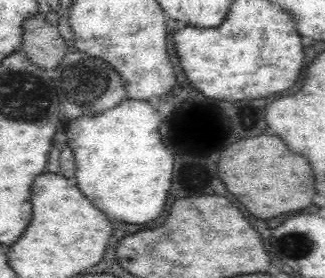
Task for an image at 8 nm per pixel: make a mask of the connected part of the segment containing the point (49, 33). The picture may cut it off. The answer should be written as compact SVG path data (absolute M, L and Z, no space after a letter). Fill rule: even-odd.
M31 16L23 22L22 40L20 49L27 55L27 58L43 70L48 72L57 68L61 64L62 58L68 53L67 47L69 43L66 42L61 35L57 25L51 25L45 21L43 16Z

